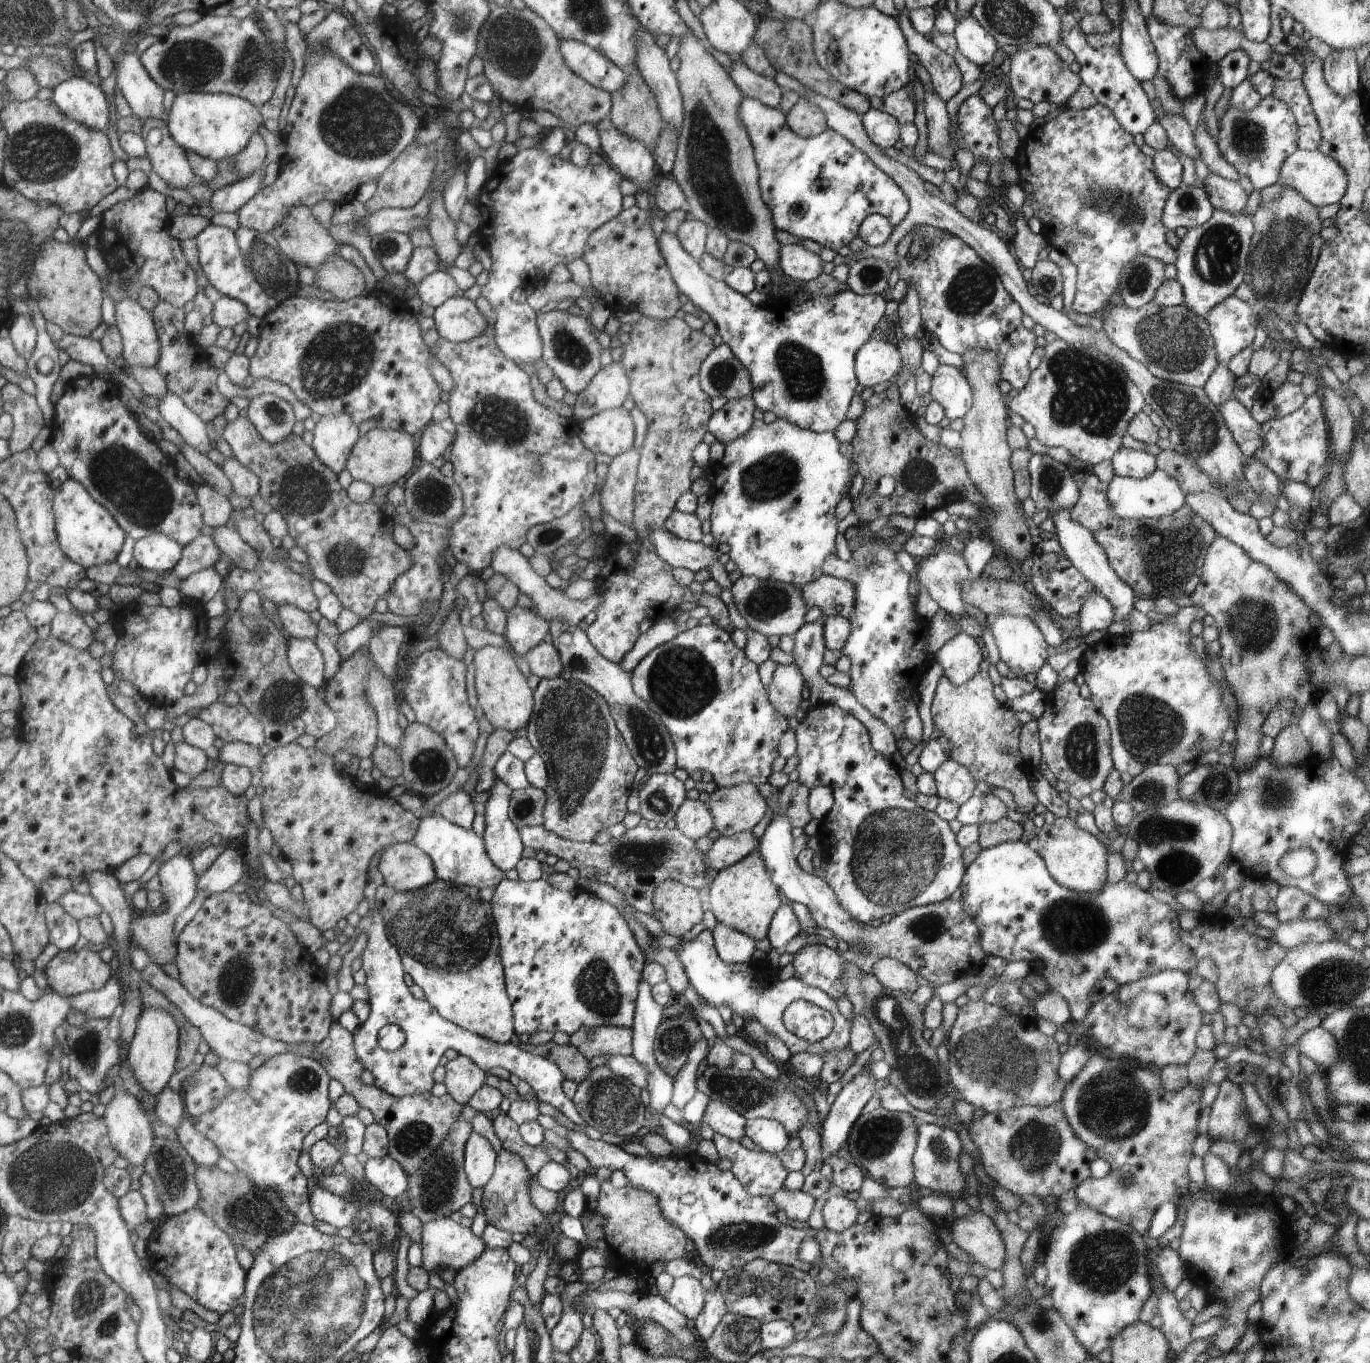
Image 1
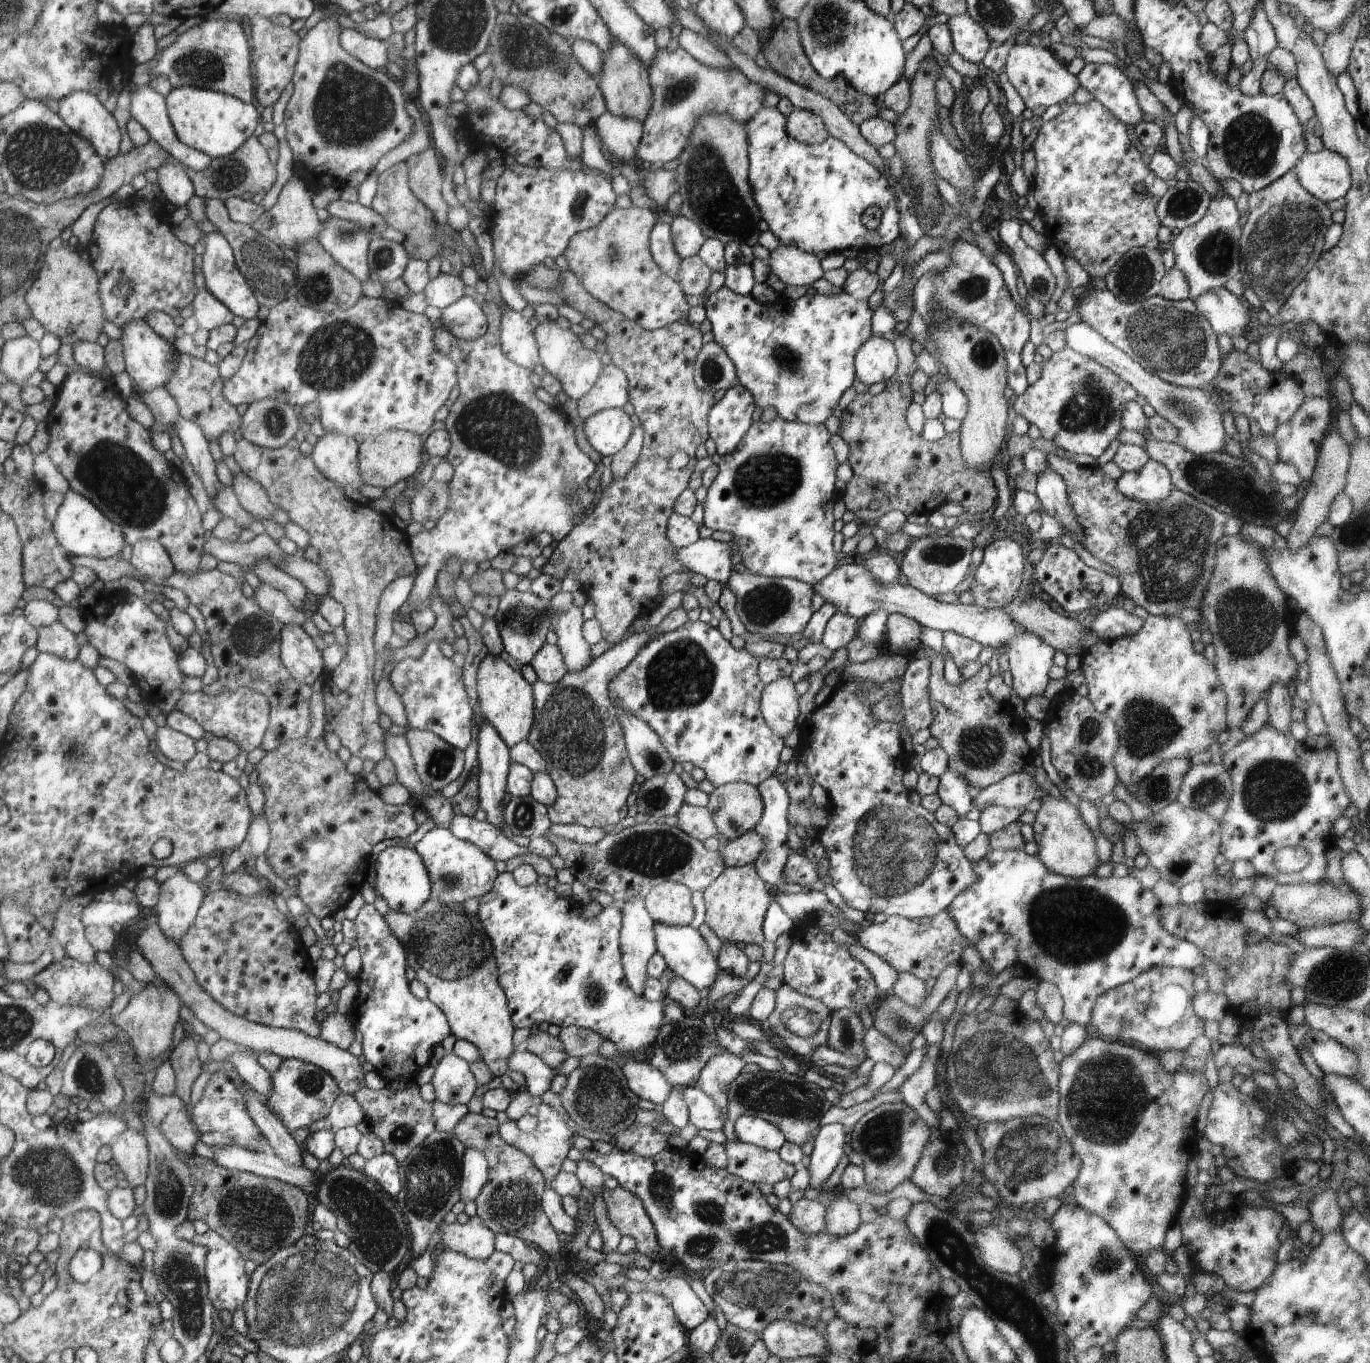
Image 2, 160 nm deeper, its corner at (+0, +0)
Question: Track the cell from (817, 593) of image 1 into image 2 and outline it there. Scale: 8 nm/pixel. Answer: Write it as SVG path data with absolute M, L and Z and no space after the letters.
M855 559L842 563L840 567L828 574L828 577L824 578L823 581L818 582L813 587L813 592L822 596L824 602L834 604L836 612L855 617L858 620L861 620L870 612L878 610L878 608L884 608L890 614L904 614L904 616L916 620L922 627L940 630L942 633L951 631L974 641L982 647L990 646L993 650L1001 650L1016 634L1025 632L1022 626L1018 626L1018 622L1012 620L1012 616L1006 609L986 609L985 607L960 603L946 604L935 600L934 597L928 597L909 585L888 584L888 586L884 586Z

